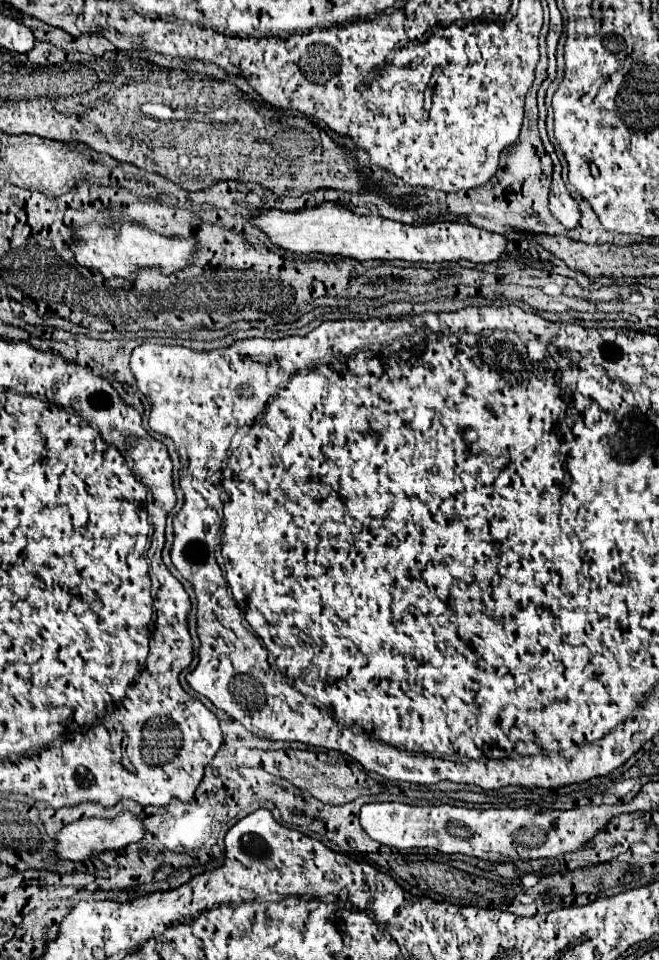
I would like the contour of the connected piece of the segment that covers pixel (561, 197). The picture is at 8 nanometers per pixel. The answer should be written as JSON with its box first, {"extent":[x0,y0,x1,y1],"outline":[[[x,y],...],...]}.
{"extent":[541,133,579,229],"outline":[[[541,133],[541,141],[543,141],[543,147],[545,151],[551,155],[553,159],[553,165],[555,165],[555,171],[553,171],[553,183],[551,183],[551,191],[549,191],[549,209],[551,213],[555,215],[555,219],[567,227],[567,229],[573,229],[579,221],[579,205],[577,201],[569,195],[569,191],[565,189],[565,183],[561,179],[561,163],[555,155],[555,149],[547,137],[547,133]]]}

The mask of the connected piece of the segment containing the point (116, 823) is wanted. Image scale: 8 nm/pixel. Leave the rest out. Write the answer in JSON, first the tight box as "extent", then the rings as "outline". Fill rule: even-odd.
{"extent":[55,813,143,861],"outline":[[[121,813],[117,815],[113,821],[109,819],[99,819],[99,817],[91,817],[85,821],[75,821],[73,825],[65,825],[57,837],[55,837],[55,857],[57,859],[69,859],[69,861],[85,861],[95,853],[101,851],[117,851],[127,847],[129,843],[135,843],[143,837],[143,827],[137,821],[137,817],[133,813]]]}

